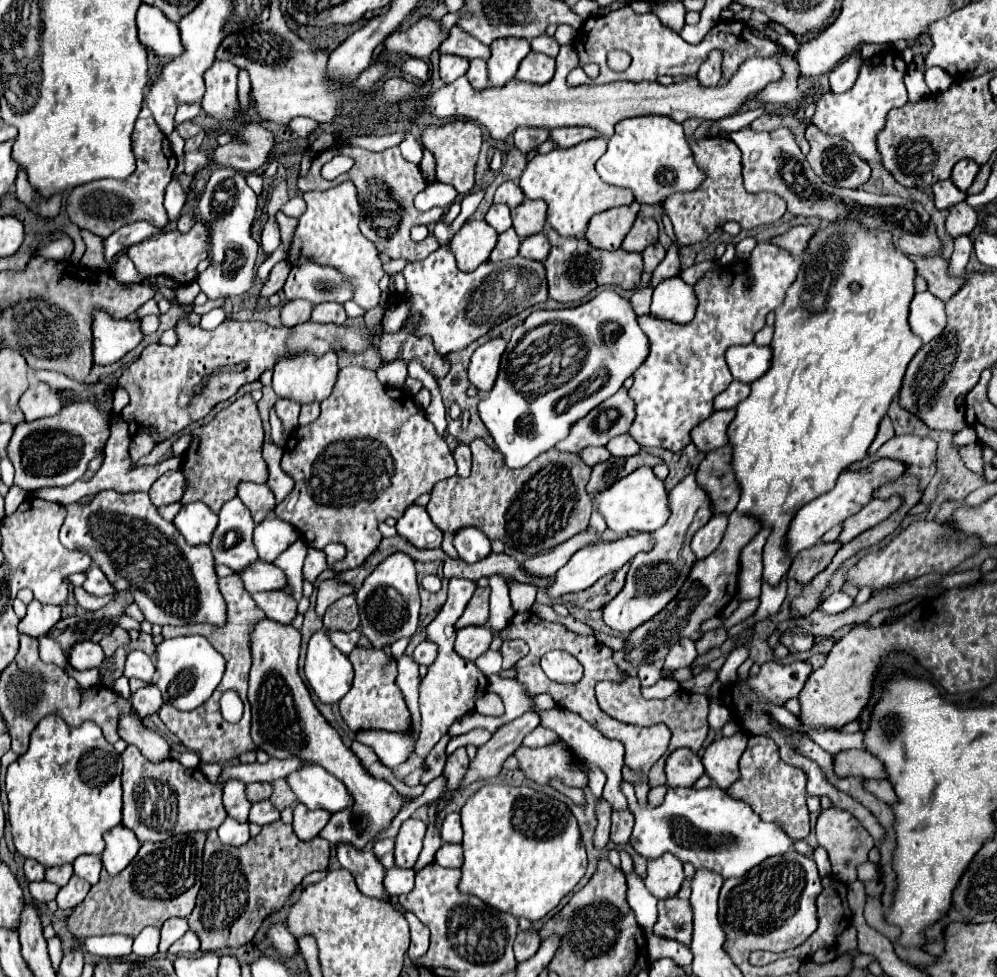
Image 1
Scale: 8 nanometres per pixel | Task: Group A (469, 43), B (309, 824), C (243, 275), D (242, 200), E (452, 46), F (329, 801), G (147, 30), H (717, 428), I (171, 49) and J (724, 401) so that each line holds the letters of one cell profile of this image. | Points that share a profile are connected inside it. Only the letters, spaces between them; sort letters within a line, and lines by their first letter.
A E
B
C D
F
G I
H
J

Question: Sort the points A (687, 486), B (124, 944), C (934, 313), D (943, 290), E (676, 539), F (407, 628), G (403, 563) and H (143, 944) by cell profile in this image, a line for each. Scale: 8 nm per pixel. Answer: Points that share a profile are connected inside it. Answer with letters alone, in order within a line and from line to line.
A E
B
C
D
F G
H

